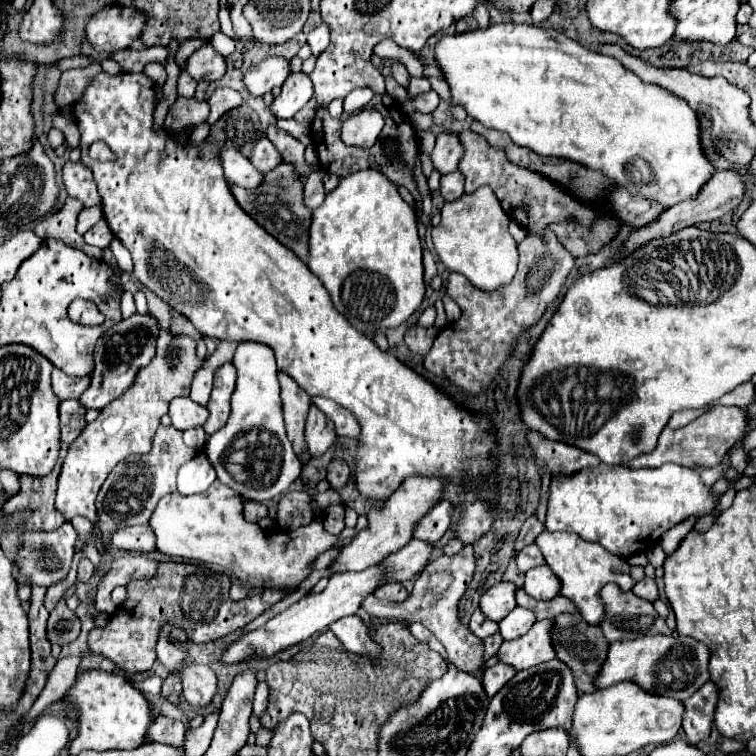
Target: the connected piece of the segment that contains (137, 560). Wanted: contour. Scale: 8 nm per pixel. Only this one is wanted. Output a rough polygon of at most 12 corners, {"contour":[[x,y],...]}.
{"contour":[[147,555],[113,559],[97,585],[95,609],[113,613],[111,591],[135,579],[153,579],[157,561]]}

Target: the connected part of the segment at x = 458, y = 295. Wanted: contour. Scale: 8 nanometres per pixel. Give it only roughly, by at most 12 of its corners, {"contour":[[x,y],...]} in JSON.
{"contour":[[553,231],[517,243],[517,275],[451,273],[461,317],[423,365],[477,395],[573,269]]}

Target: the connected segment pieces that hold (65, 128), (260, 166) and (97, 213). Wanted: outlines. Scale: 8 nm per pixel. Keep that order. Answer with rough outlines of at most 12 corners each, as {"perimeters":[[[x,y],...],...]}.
{"perimeters":[[[61,111],[52,117],[53,127],[62,131],[72,148],[80,145],[80,131]],[[267,137],[251,149],[249,161],[267,173],[281,163],[277,149]],[[103,207],[79,213],[79,233],[87,233],[103,217]]]}

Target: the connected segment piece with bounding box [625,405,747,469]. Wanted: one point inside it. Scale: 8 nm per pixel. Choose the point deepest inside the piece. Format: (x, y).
(702, 444)

